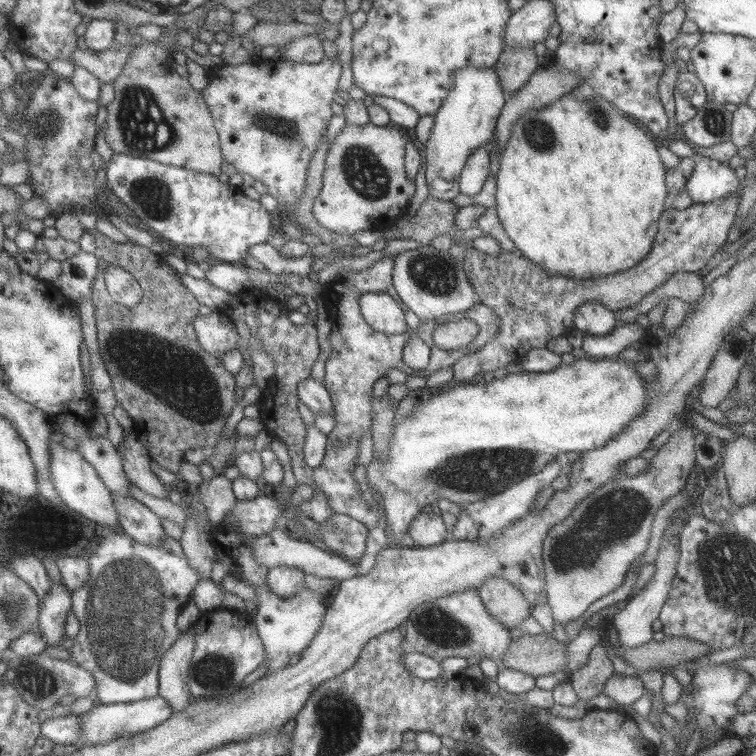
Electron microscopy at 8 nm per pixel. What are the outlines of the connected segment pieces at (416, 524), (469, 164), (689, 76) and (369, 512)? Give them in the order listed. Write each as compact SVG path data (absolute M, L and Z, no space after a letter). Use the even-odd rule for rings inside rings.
M426 508L410 522L407 534L414 546L426 547L444 542L447 530L439 512L434 508Z
M486 146L477 148L465 160L458 179L459 193L467 197L478 194L489 174L489 152Z
M689 69L678 74L673 90L675 121L678 128L688 122L706 101L706 94L695 73Z
M395 255L385 256L382 260L375 262L373 266L353 274L344 279L331 281L322 286L321 299L327 309L327 315L331 322L331 332L329 333L329 342L332 352L325 364L325 384L331 391L334 410L335 410L335 427L328 434L327 454L323 465L314 469L317 486L321 492L327 496L329 504L333 506L335 513L348 514L357 520L365 523L370 529L377 528L381 524L381 515L383 507L379 507L375 502L365 500L360 491L357 482L357 474L362 471L357 456L361 450L361 436L372 430L374 400L373 386L375 382L385 376L389 368L397 368L409 376L421 376L426 378L434 370L439 368L452 367L452 364L465 356L472 353L475 349L482 347L485 342L491 340L491 337L499 331L499 318L495 312L489 310L485 304L475 302L467 309L466 315L469 320L477 324L478 332L475 338L467 346L453 350L441 350L433 344L433 329L440 324L449 322L452 318L448 315L426 322L419 321L419 318L409 310L407 305L402 303L393 286L391 285L391 270L393 267ZM369 293L385 293L401 307L403 316L407 325L407 331L401 334L387 335L385 332L379 332L371 326L362 311L360 304L361 297ZM414 335L420 338L429 346L428 366L423 369L409 368L402 360L402 348L405 346L408 338Z

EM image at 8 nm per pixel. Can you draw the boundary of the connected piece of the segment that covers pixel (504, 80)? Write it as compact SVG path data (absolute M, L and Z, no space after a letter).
M533 47L503 49L493 66L501 83L501 94L508 97L515 93L538 66Z

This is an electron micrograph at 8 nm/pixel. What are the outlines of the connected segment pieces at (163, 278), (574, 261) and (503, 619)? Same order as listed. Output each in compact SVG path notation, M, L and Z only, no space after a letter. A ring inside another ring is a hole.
M96 227L89 230L95 237L97 250L94 252L100 263L100 270L93 286L93 302L97 308L98 339L105 364L113 376L113 390L117 404L133 420L133 432L138 434L148 448L152 460L162 468L177 474L189 449L206 449L209 452L223 437L223 428L230 420L237 404L237 380L227 369L221 358L203 349L196 331L195 321L201 316L200 302L195 294L181 282L178 275L163 256L147 247L132 243L114 242ZM116 265L133 274L142 284L142 301L136 306L123 306L115 302L107 292L105 270ZM115 334L131 334L131 338L117 338Z
M567 93L540 109L525 111L525 114L514 123L509 139L500 152L501 160L496 175L496 215L505 234L515 245L515 250L523 258L543 268L548 274L557 274L566 278L583 280L600 278L635 266L651 250L658 229L659 215L668 207L670 198L664 184L666 170L661 163L658 146L659 143L654 141L647 130L623 115L613 103L599 95L593 95L587 99L577 99Z
M487 577L477 590L487 613L507 630L520 627L521 622L531 615L533 608L503 577Z

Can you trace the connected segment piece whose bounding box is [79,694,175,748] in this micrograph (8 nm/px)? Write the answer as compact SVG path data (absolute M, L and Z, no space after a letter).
M159 694L151 699L143 699L130 703L95 703L93 708L87 713L81 715L83 717L83 737L79 742L79 748L84 746L95 746L99 743L111 742L119 739L121 733L124 737L137 732L143 732L155 728L159 724L163 724L165 720L169 720L175 713L175 709L171 703Z

